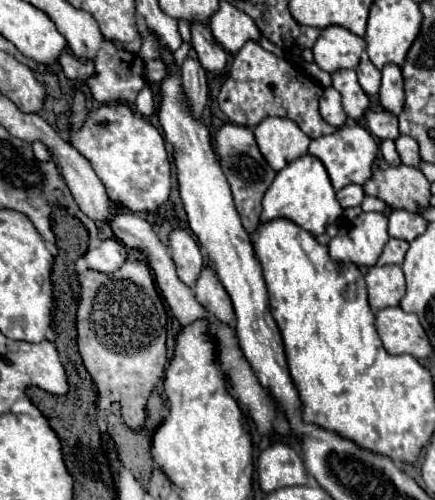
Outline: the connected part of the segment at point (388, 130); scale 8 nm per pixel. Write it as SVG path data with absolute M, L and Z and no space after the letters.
M367 111L365 113L365 121L369 125L369 131L379 137L381 141L383 139L397 139L399 137L399 131L397 131L397 117L391 115L391 113L385 113L385 111Z

